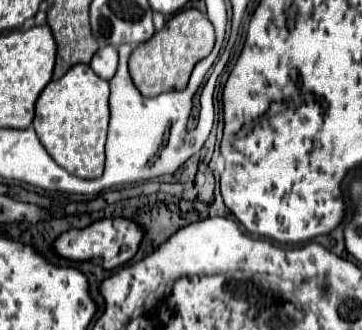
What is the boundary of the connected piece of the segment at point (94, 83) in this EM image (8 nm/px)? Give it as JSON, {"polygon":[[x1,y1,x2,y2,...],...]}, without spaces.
{"polygon":[[74,65,62,79,50,81,44,91,40,93,36,101,36,117,34,117,34,129,38,133,38,139,50,153,50,157,64,167,68,173,82,177,82,179,98,179,104,173,104,143,106,143,106,131,108,131,108,81,100,79,90,65]]}

